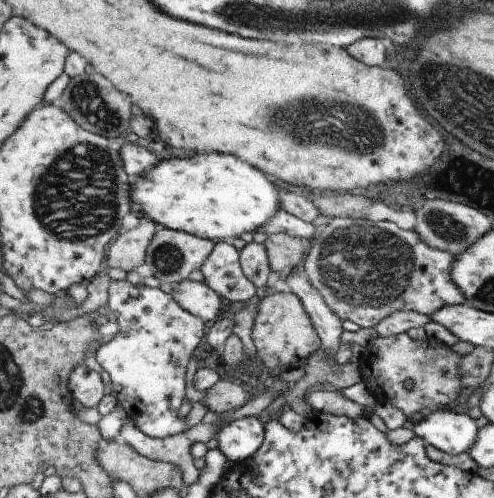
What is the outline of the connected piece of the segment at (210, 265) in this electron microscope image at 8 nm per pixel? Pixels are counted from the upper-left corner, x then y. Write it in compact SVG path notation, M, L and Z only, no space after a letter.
M217 243L201 266L203 282L211 286L227 302L253 301L262 291L245 276L240 262L240 250L231 243Z

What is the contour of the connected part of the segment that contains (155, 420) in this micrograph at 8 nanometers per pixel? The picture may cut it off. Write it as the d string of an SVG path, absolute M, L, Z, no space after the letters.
M121 279L110 284L109 308L119 324L119 332L97 350L96 362L109 374L112 388L117 393L118 402L126 407L128 416L145 433L151 437L163 439L177 436L191 430L187 420L181 418L181 406L185 402L187 384L192 375L187 368L189 359L197 346L203 342L209 324L199 316L183 308L172 294L167 294L159 287L133 284Z

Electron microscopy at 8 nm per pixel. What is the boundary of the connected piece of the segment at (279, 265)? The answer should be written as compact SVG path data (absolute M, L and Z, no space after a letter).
M268 234L263 244L267 249L272 272L283 274L300 266L309 252L303 240L290 234Z

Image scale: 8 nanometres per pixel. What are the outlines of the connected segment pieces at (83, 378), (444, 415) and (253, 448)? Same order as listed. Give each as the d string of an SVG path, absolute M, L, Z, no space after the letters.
M79 364L73 370L70 388L74 398L78 399L87 408L99 406L103 396L105 396L105 382L103 382L103 378L101 378L99 372L87 368L85 364Z
M437 408L419 419L413 420L415 437L424 440L445 454L463 454L475 442L477 426L465 413L453 413L446 408Z
M257 416L233 420L216 435L218 447L229 461L243 464L263 446L266 436L264 424L265 421L259 420Z

